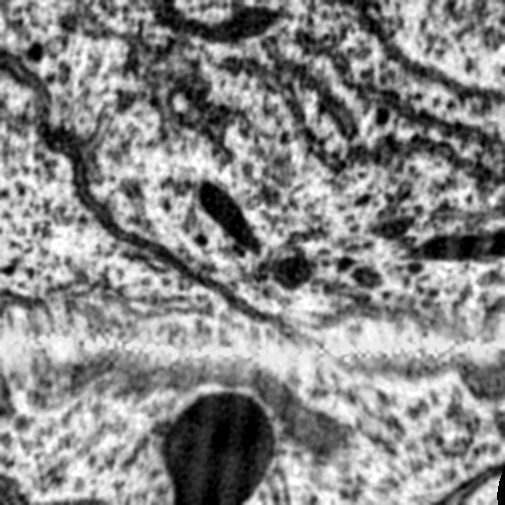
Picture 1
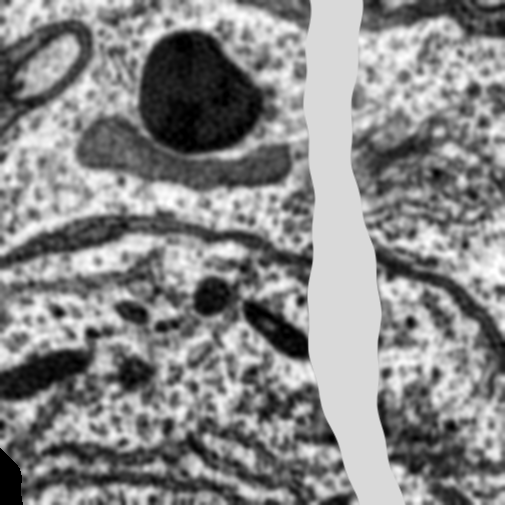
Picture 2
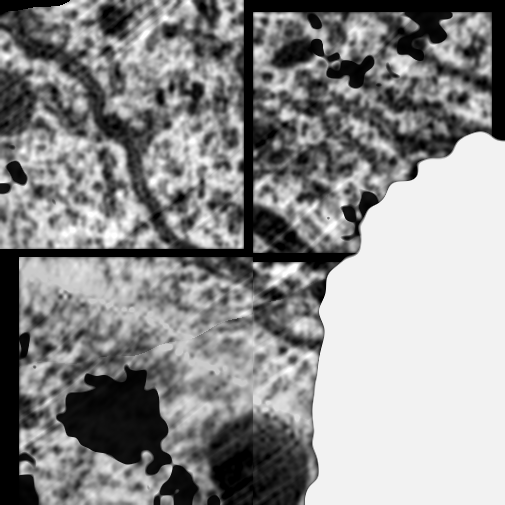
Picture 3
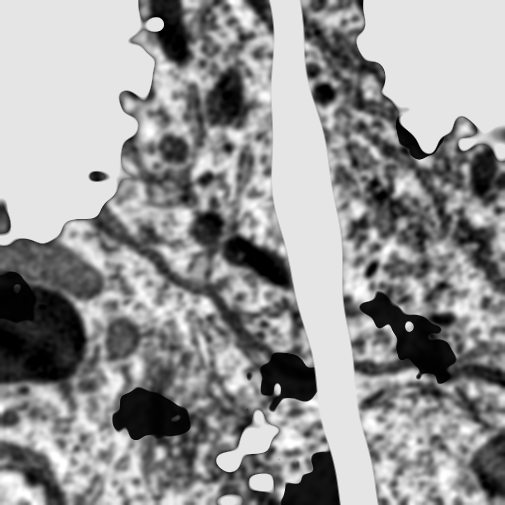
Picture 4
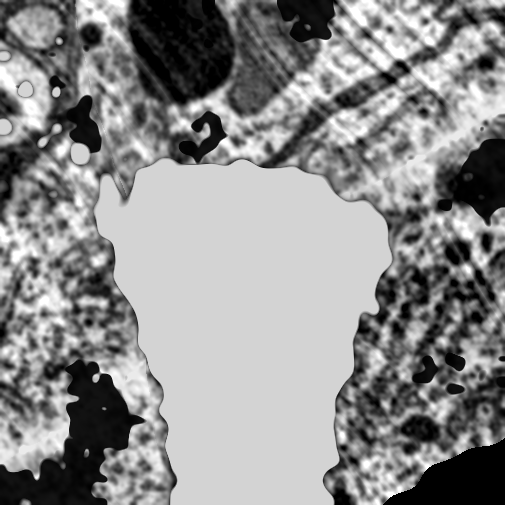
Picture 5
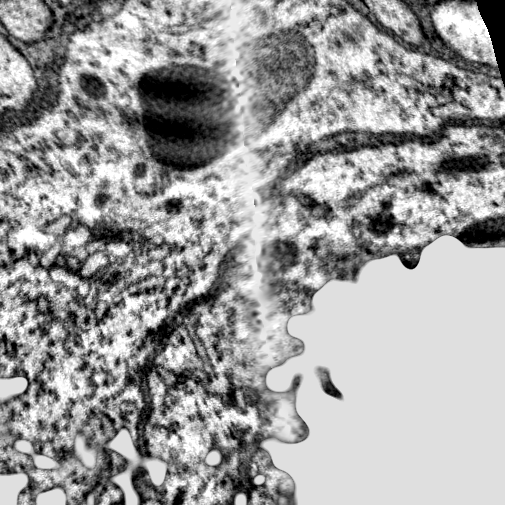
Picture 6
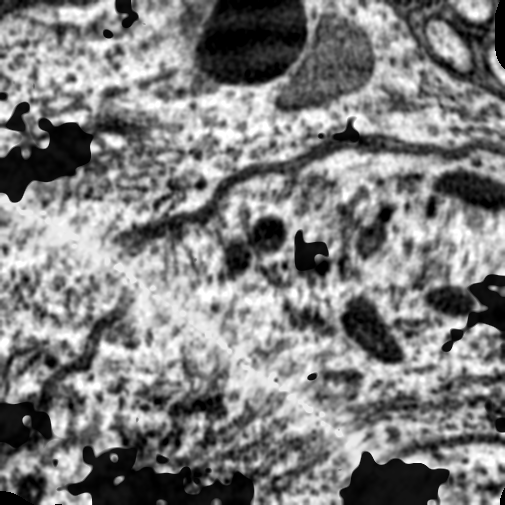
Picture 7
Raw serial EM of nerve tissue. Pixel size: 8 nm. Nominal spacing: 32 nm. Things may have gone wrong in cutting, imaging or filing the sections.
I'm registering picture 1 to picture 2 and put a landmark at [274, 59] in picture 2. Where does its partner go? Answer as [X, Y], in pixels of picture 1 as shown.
[141, 480]

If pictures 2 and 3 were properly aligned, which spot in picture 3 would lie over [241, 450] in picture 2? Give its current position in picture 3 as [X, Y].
[351, 133]

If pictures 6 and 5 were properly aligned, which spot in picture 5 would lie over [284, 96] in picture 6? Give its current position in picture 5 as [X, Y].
[289, 67]

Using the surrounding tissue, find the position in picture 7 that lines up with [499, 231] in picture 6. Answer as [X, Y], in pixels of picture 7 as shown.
[460, 310]

